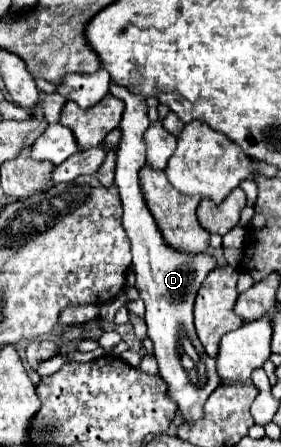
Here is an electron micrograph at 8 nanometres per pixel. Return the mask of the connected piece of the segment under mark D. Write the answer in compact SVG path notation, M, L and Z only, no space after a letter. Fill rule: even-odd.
M110 82L110 94L124 100L124 116L120 122L120 144L116 150L118 162L116 162L116 186L120 188L120 200L122 200L122 226L130 238L130 250L132 250L132 268L136 274L136 290L140 292L140 298L146 304L146 326L148 336L154 342L154 356L160 366L160 376L170 388L170 398L178 404L178 408L184 414L184 420L198 420L202 418L202 406L220 384L220 376L216 374L216 362L204 352L196 330L194 330L194 300L196 292L202 286L204 278L218 266L216 256L208 252L200 254L184 254L176 248L170 248L168 242L164 242L160 228L156 226L156 220L152 218L142 188L138 172L144 166L144 130L150 126L148 120L148 106L146 98L140 98L138 94L132 94L130 90L124 90L124 86L116 86L116 82ZM188 350L194 350L190 356L194 360L194 376L190 376L182 366L182 356Z

